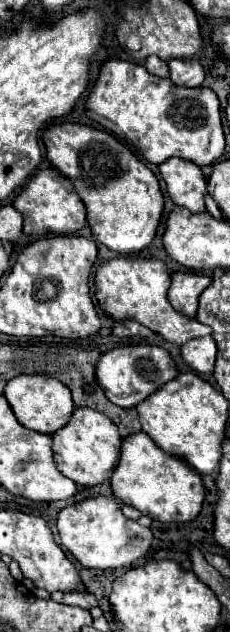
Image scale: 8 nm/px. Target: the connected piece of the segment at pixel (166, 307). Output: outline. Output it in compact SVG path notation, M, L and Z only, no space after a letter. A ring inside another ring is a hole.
M121 256L109 262L103 262L95 274L95 296L99 306L113 320L137 320L153 332L161 334L167 342L183 346L193 338L209 336L211 328L201 324L195 318L187 318L175 312L167 300L167 292L171 286L169 268L157 258L141 258L141 256Z

